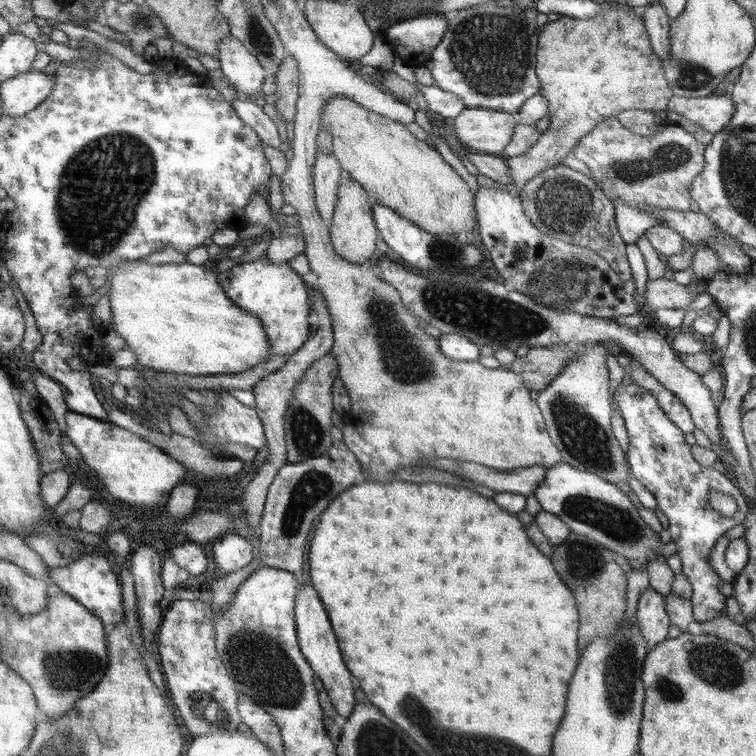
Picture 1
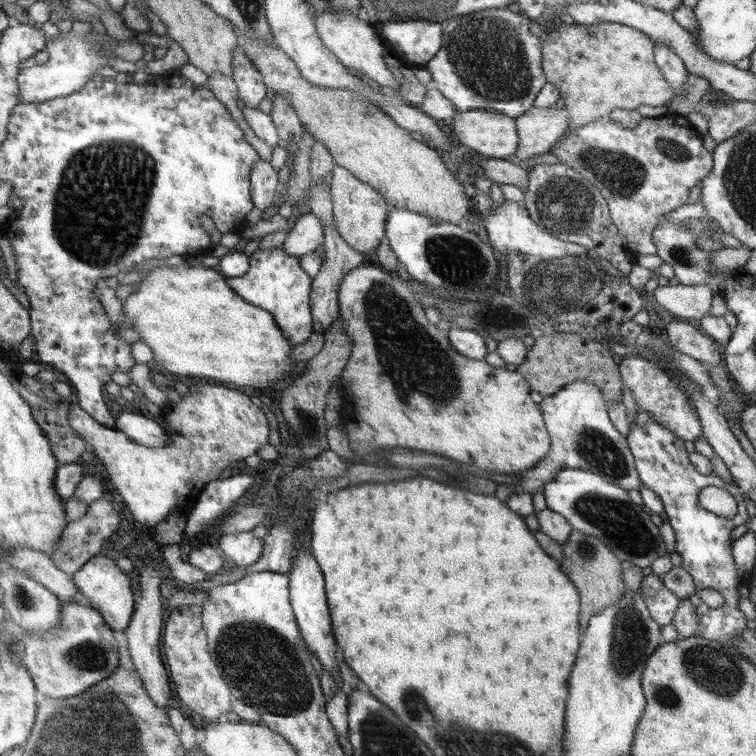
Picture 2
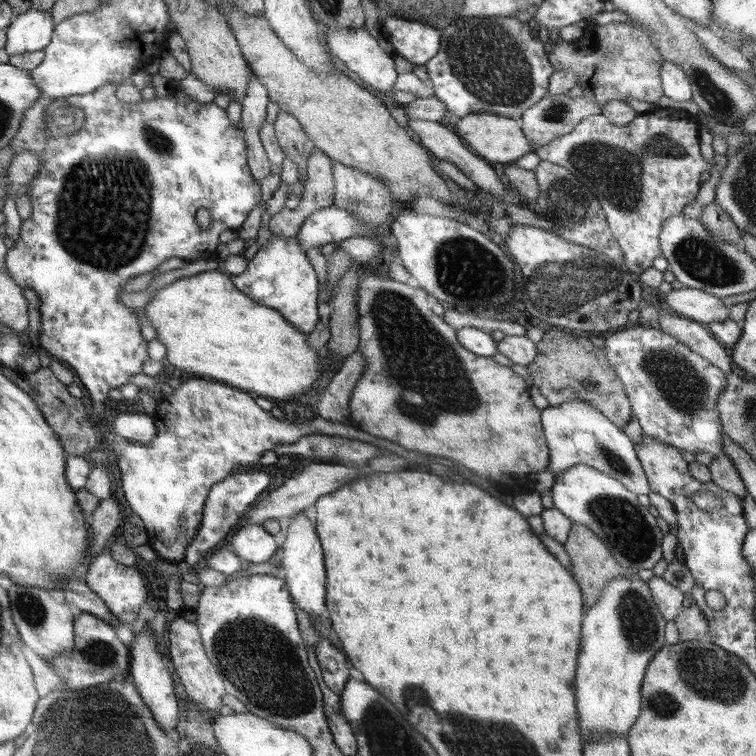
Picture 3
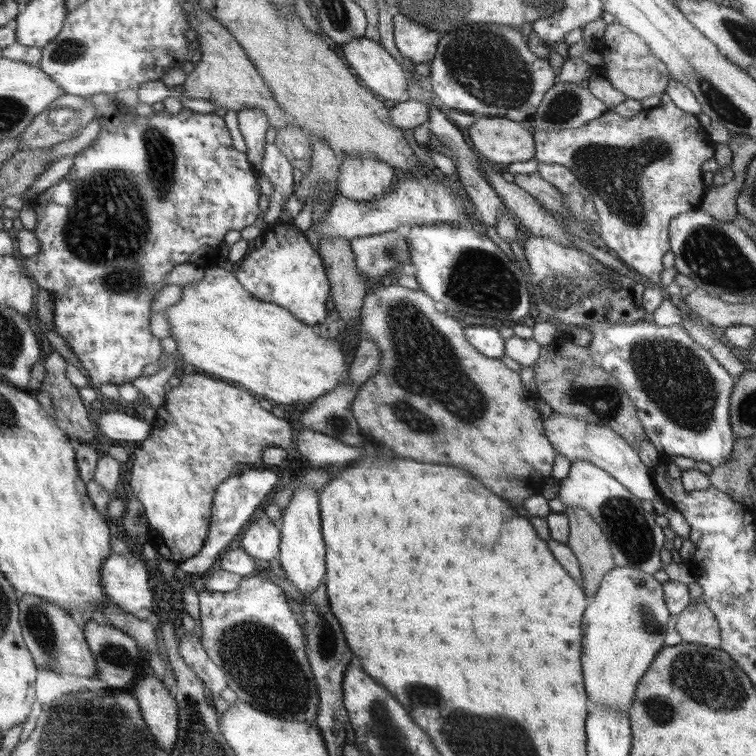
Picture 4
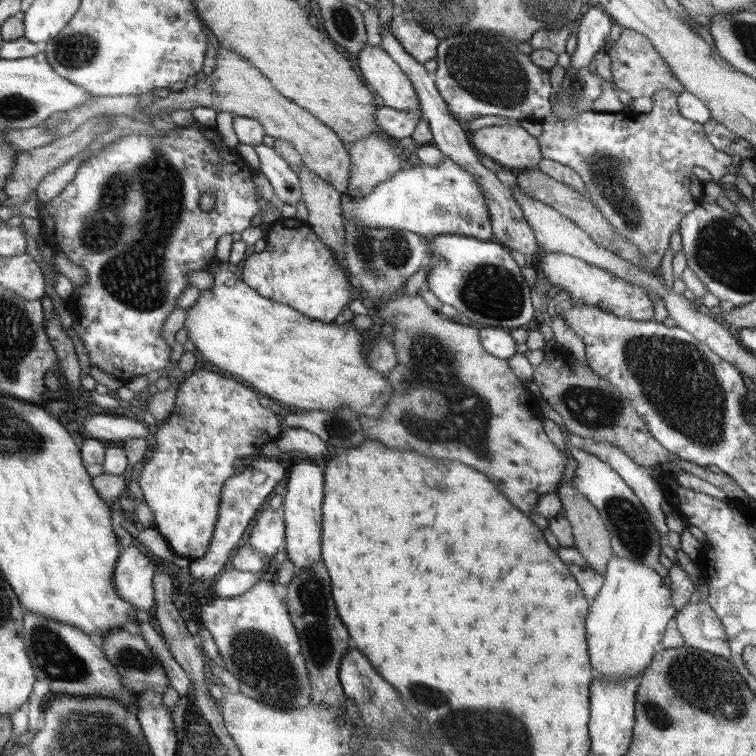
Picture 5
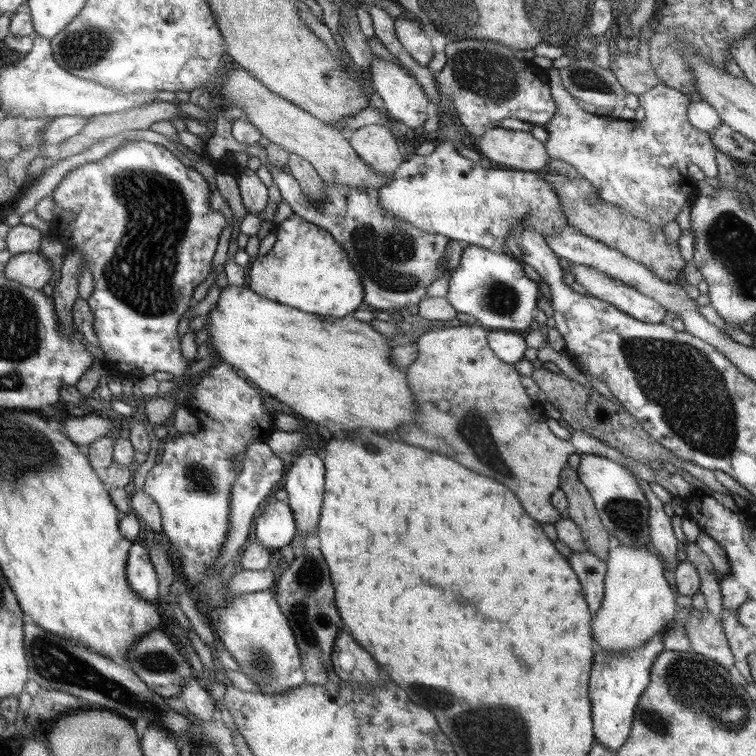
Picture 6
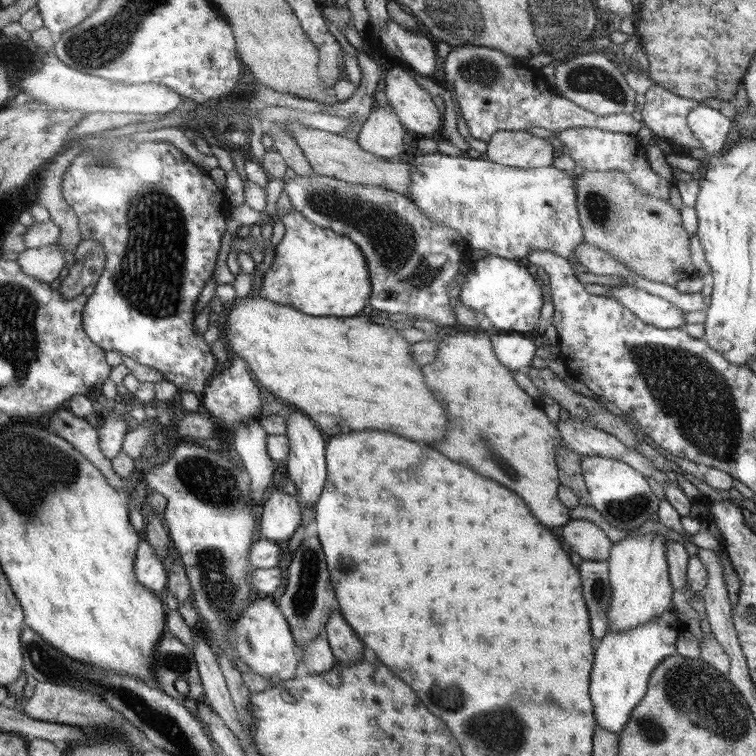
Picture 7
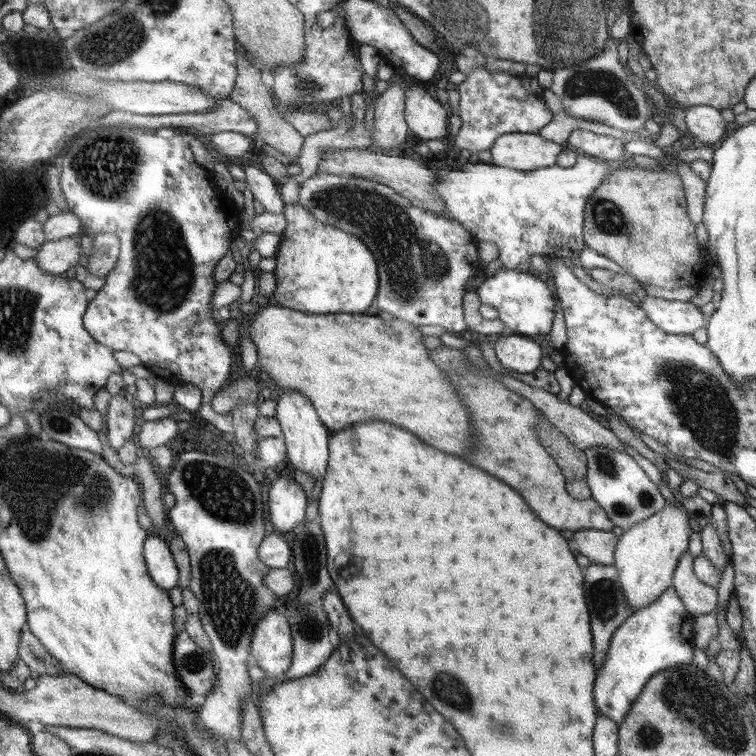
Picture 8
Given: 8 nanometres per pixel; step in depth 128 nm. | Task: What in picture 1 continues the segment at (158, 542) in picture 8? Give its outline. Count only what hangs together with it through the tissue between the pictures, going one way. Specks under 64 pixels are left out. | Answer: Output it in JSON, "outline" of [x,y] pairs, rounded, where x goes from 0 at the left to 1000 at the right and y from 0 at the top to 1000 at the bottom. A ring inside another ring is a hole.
{"outline":[[[111,735],[99,741],[94,747],[67,751],[65,754],[67,770],[74,772],[74,780],[91,786],[103,794],[108,802],[118,804],[130,819],[135,820],[140,831],[156,828],[164,820],[161,812],[161,786],[153,759],[148,757],[146,743],[138,735]]]}

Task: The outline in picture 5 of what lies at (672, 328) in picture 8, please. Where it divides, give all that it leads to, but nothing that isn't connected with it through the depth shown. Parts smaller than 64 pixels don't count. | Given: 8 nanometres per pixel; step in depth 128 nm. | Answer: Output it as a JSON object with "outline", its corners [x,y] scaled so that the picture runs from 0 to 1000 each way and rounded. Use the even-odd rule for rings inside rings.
{"outline":[[[717,332],[712,351],[728,376],[738,378],[739,386],[751,386],[755,402],[790,405],[810,415],[820,417],[823,421],[844,422],[845,425],[865,422],[865,401],[852,389],[852,382],[841,374],[828,373],[827,369],[807,358],[738,333]]]}

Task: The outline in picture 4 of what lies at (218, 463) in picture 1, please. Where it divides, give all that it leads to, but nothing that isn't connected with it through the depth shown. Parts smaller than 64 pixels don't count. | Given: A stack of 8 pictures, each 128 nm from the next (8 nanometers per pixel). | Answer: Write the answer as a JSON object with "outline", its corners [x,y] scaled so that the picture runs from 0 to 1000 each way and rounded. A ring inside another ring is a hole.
{"outline":[[[142,542],[126,561],[138,577],[148,582],[163,582],[168,590],[192,583],[201,573],[201,561],[160,544]]]}

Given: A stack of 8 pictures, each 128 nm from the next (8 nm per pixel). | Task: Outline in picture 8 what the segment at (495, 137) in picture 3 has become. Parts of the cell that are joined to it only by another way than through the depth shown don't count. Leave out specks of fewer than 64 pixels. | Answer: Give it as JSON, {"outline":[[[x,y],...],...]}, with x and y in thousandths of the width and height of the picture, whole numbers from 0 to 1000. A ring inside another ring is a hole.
{"outline":[[[667,177],[648,197],[649,217],[698,228],[737,218],[746,198],[747,192],[728,188],[714,177]]]}

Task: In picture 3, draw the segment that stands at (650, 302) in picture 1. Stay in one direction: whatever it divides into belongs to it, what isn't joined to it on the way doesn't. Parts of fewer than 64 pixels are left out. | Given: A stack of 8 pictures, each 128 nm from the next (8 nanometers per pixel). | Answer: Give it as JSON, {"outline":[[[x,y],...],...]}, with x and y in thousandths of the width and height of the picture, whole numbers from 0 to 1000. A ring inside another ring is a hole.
{"outline":[[[915,380],[889,382],[886,386],[872,392],[873,398],[892,415],[915,422],[918,426],[950,426],[966,422],[964,409],[955,396]]]}

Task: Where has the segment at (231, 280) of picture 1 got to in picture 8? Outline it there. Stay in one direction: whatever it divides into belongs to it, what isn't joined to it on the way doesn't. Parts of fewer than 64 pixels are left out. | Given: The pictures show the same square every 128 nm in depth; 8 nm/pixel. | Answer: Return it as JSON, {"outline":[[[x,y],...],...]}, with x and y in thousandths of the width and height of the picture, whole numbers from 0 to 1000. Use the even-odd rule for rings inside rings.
{"outline":[[[397,269],[377,270],[378,302],[364,317],[362,397],[370,405],[405,415],[479,415],[495,409],[503,378],[500,347],[493,332],[444,299],[426,296]]]}

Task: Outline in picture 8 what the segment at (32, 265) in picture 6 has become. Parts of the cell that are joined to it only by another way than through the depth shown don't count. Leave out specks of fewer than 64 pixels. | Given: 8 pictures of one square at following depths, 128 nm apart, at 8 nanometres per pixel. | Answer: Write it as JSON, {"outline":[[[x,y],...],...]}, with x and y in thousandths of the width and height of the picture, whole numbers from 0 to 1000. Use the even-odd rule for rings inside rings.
{"outline":[[[95,313],[56,321],[45,339],[45,348],[61,362],[85,362],[106,347],[108,329]]]}

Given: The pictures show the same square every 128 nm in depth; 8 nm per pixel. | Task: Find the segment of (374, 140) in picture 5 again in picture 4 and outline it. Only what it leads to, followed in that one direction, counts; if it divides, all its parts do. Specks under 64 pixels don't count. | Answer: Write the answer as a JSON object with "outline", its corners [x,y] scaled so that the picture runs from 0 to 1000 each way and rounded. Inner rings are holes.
{"outline":[[[460,208],[451,218],[446,255],[474,269],[492,269],[516,253],[525,234],[500,208]]]}

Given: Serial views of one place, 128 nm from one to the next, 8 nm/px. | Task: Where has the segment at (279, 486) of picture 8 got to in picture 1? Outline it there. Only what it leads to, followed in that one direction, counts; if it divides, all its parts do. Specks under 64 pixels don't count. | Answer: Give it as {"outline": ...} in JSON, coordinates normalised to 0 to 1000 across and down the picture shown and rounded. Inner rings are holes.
{"outline":[[[307,704],[284,714],[280,738],[286,749],[302,759],[328,749],[335,741],[335,728],[336,722],[329,712]]]}

